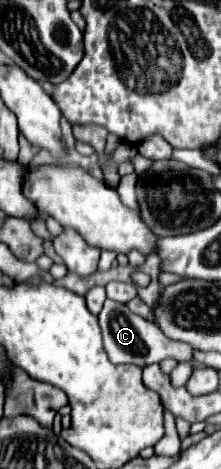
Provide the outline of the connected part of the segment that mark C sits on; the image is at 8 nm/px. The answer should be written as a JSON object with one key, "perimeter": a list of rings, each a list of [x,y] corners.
{"perimeter":[[[106,300],[100,316],[98,316],[102,334],[104,334],[104,348],[108,352],[110,362],[114,364],[136,364],[136,366],[148,366],[154,362],[162,362],[164,358],[176,358],[178,362],[190,360],[192,358],[192,348],[190,344],[184,342],[174,342],[162,334],[162,330],[154,322],[146,322],[142,316],[134,314],[128,310],[126,304]]]}

